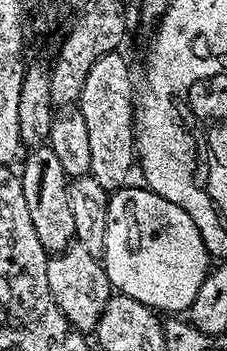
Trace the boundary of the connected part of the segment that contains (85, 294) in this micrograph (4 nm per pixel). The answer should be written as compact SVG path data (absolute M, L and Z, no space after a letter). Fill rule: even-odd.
M72 243L65 251L52 255L47 261L49 294L72 328L84 334L94 333L105 306L111 301L113 289L100 257L89 254L79 243Z

